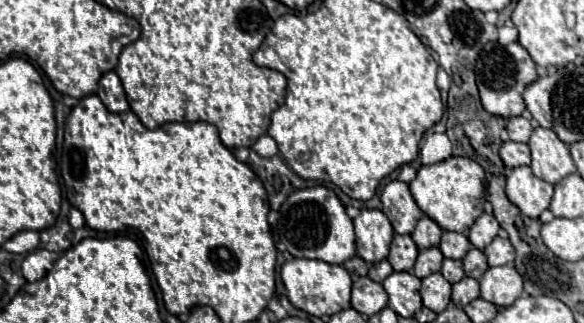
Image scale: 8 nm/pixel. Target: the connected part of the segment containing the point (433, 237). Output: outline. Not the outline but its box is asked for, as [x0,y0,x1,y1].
[411,215,443,251]

